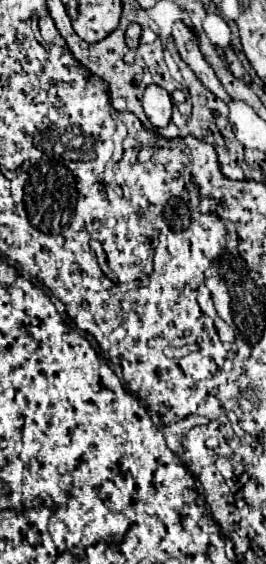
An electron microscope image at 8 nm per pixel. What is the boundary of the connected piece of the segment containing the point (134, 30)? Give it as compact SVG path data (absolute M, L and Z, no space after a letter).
M130 23L128 25L128 29L126 29L126 45L128 47L138 47L138 39L140 39L140 33L142 33L142 29L140 29L140 25L138 23Z

